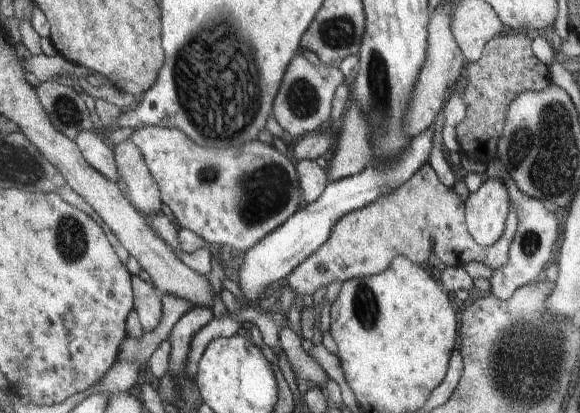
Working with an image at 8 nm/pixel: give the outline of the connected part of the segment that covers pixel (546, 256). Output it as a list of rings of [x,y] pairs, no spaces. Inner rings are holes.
[[[495,158],[486,163],[485,174],[487,177],[498,178],[504,182],[508,192],[510,206],[515,209],[516,231],[509,243],[507,262],[499,269],[493,269],[488,278],[490,284],[489,294],[502,301],[507,300],[519,287],[533,283],[539,272],[552,261],[551,248],[557,240],[557,217],[545,208],[540,200],[523,194],[506,173],[501,161]]]

